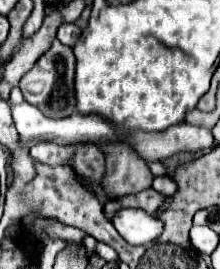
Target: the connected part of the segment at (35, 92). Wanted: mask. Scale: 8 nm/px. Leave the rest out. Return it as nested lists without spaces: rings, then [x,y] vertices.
[[[53,38],[49,50],[35,62],[35,66],[21,78],[19,88],[23,98],[37,106],[49,118],[67,118],[75,108],[75,90],[73,90],[73,76],[75,76],[75,56],[69,46],[63,46],[57,38]]]

